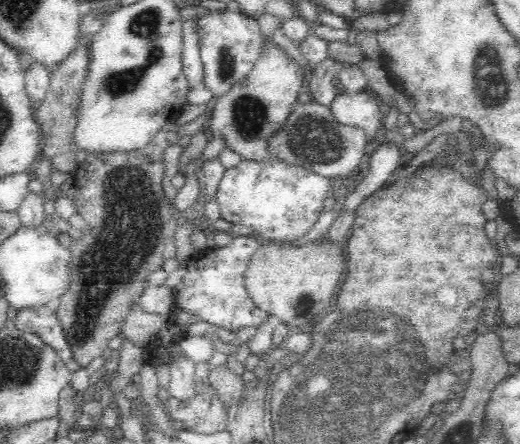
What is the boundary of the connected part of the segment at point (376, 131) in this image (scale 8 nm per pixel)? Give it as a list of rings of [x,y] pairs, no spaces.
[[[371,90],[337,95],[329,108],[338,123],[362,129],[368,141],[381,138],[386,112]]]

